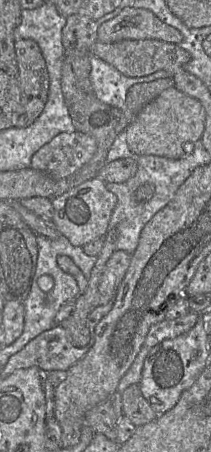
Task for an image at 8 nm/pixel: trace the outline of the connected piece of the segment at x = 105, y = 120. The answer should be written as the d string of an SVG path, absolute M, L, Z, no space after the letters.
M86 53L69 55L64 58L61 74L61 91L76 131L84 132L93 136L97 143L97 150L91 160L78 171L66 178L56 181L53 193L54 197L60 196L83 182L97 177L100 170L107 163L107 153L116 136L123 130L126 130L145 105L154 100L164 90L174 87L174 81L172 78L139 83L128 90L122 107L117 108L107 105L97 98L89 80L91 68L89 62L90 56L91 55L89 53Z

